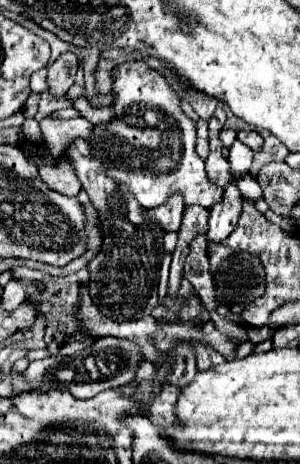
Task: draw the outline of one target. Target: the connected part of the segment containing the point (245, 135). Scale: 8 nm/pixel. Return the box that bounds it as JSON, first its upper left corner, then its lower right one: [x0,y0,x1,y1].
[237,131,263,153]

